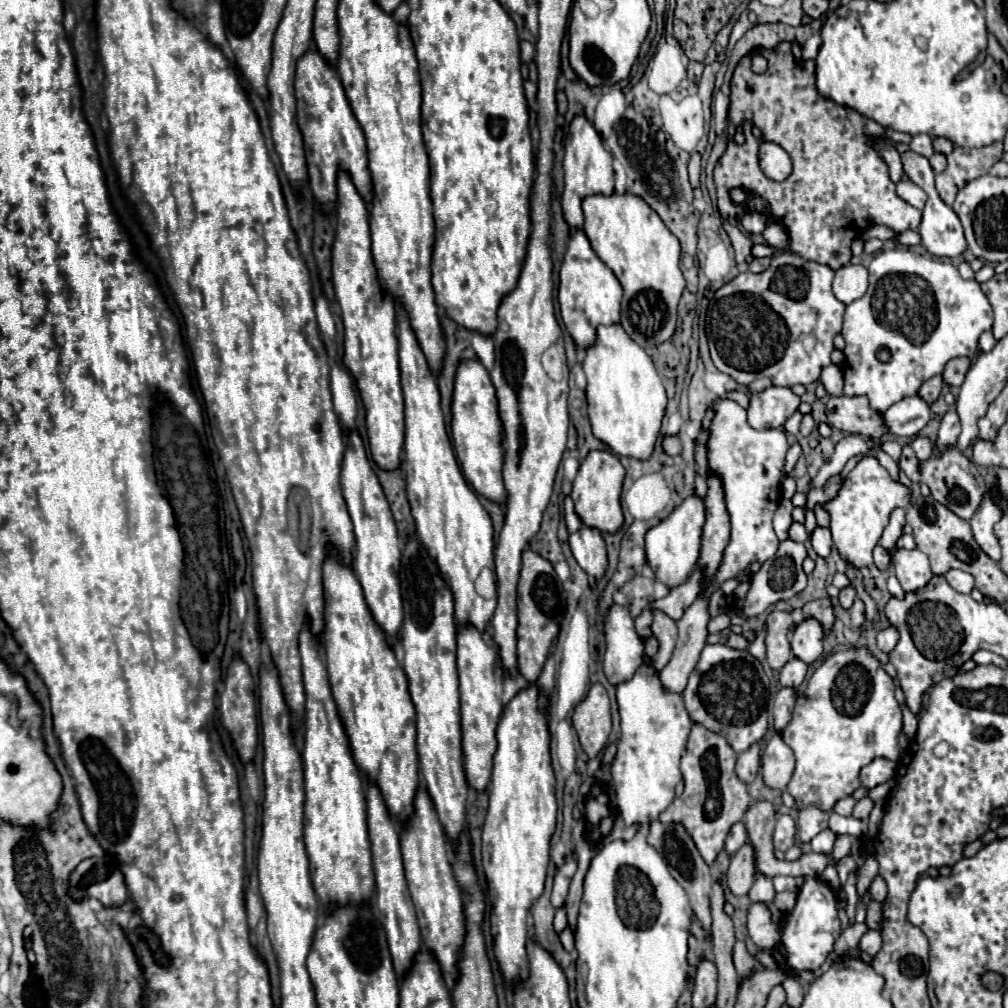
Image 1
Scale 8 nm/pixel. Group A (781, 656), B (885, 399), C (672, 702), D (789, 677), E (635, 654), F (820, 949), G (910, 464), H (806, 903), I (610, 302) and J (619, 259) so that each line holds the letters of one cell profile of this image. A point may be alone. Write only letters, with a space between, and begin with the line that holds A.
A
B
C
D
E
F H
G
I
J

